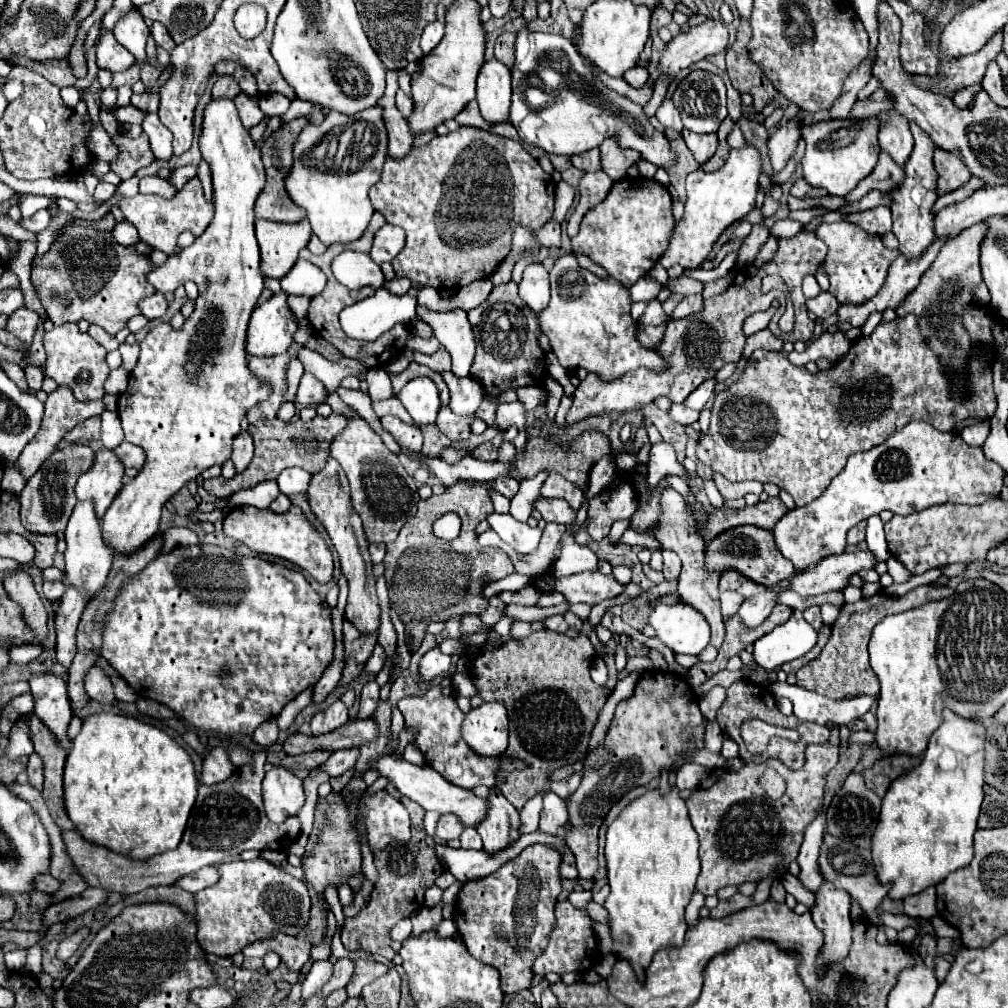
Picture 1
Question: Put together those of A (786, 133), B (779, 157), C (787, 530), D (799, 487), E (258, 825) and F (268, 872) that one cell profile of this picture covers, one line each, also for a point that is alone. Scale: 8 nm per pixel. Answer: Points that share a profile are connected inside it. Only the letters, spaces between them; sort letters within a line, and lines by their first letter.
A B
C
D
E
F

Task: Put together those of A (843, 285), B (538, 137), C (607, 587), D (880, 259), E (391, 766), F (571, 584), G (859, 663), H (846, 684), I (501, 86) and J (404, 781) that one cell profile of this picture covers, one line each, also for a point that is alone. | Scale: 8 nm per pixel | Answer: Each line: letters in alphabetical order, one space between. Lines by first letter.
A D
B
C F
E J
G H
I

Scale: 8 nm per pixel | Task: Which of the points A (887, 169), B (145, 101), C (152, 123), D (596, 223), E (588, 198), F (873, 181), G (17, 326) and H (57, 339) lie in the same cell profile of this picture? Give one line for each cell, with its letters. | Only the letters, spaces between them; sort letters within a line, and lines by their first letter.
A F
B
C
D
E
G
H

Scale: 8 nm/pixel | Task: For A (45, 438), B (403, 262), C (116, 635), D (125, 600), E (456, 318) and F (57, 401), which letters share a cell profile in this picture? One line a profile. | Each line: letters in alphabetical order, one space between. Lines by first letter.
A F
B
C D
E

